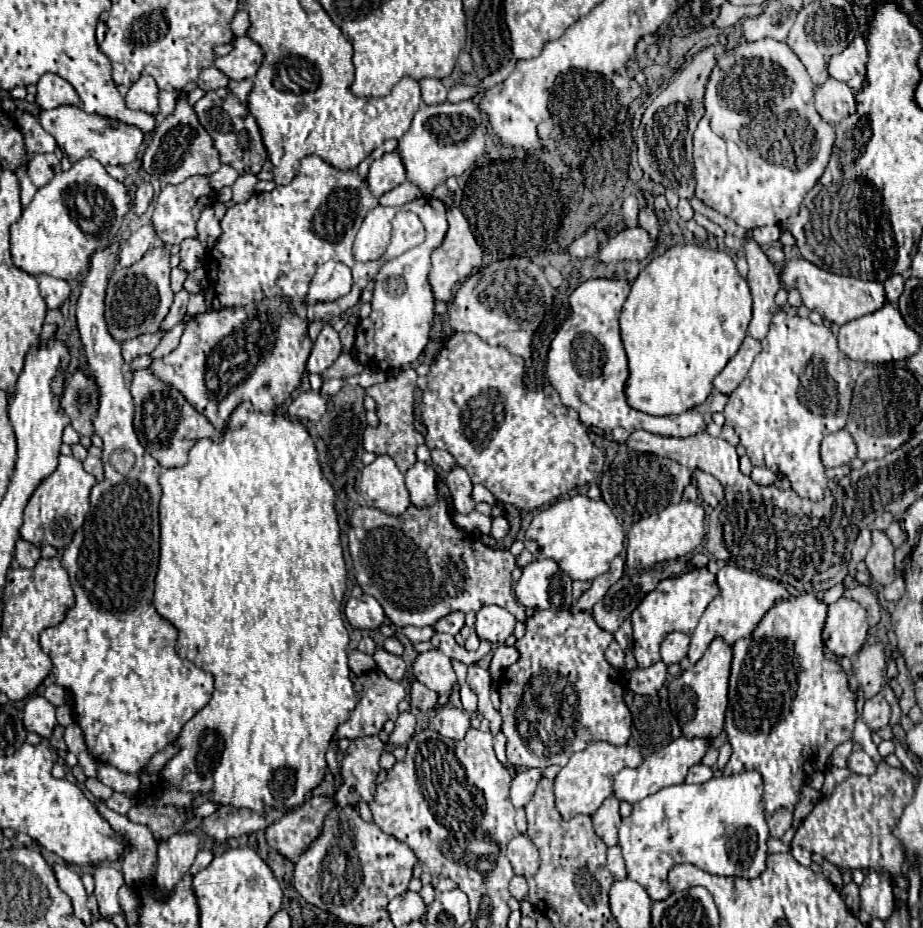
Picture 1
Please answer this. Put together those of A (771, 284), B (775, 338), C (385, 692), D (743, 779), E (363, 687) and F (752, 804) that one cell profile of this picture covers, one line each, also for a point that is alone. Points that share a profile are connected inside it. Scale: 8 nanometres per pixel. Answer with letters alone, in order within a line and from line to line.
A
B
C E
D F

